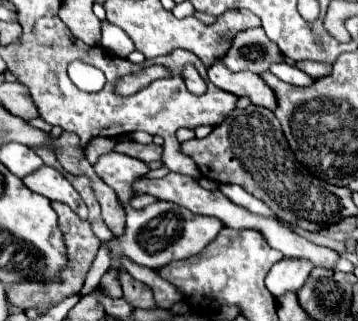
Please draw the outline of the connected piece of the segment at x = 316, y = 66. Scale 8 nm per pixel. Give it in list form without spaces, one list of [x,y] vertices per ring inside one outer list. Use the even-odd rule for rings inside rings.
[[[298,62],[298,68],[316,80],[322,76],[328,76],[328,72],[332,72],[330,64],[320,64],[320,62]]]

